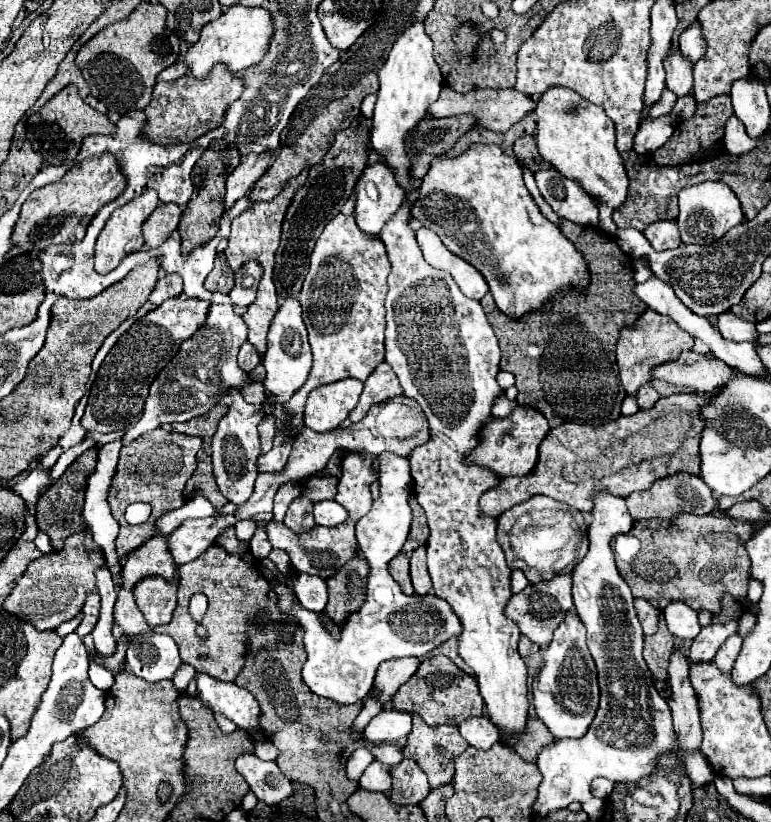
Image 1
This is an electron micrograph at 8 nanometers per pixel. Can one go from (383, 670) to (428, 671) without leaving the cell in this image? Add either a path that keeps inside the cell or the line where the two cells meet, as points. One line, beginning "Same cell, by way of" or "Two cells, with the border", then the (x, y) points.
Two cells, with the border (393, 703), (396, 691), (404, 683), (407, 683), (412, 678), (412, 675), (416, 674), (421, 663)

